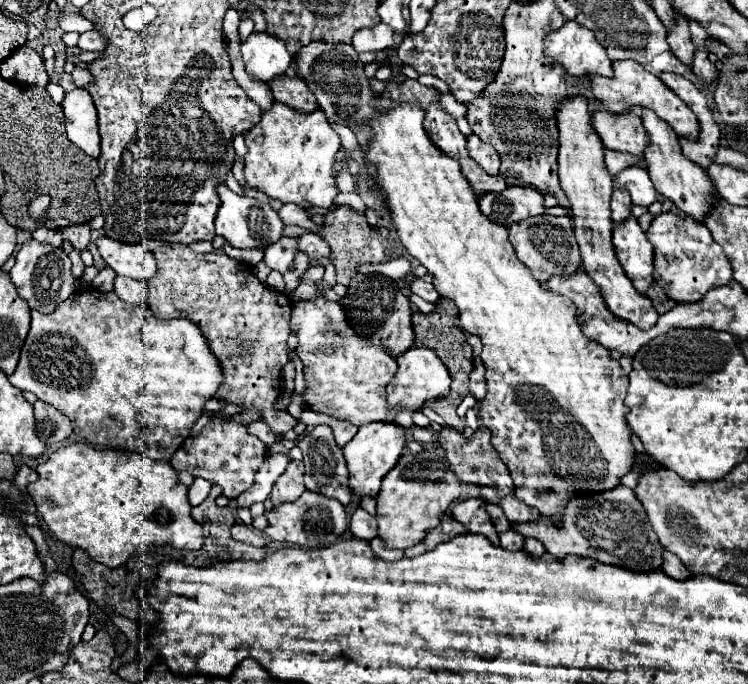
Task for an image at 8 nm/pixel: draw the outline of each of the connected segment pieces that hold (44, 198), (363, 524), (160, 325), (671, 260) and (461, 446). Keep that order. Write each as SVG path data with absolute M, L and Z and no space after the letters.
M40 195L38 199L34 199L30 203L30 215L32 217L44 217L44 213L46 213L48 207L50 207L50 197L48 195Z
M356 507L352 521L350 521L350 531L356 539L364 539L364 541L372 541L374 537L378 537L378 529L376 529L376 517L372 517L370 513L366 513L362 507Z
M94 289L84 291L84 293L74 293L62 305L58 305L56 313L52 313L52 315L42 315L38 311L32 311L32 325L30 325L28 339L22 347L18 367L16 367L14 375L10 375L10 383L14 387L18 387L20 391L34 393L40 401L50 403L52 407L62 411L66 417L70 417L74 433L80 435L82 439L86 439L88 443L92 443L96 447L136 451L136 453L142 453L150 459L160 459L160 461L170 461L172 453L190 437L194 423L198 421L198 417L204 411L204 403L216 395L222 379L224 377L222 377L220 361L216 361L216 355L212 353L212 349L208 349L208 341L204 339L204 335L196 323L190 323L188 319L170 319L170 321L156 319L150 311L144 311L140 307L136 311L136 307L132 307L130 303L124 303L114 291L112 293L100 293Z
M660 213L646 231L654 245L654 281L662 291L678 303L692 303L702 299L710 289L730 283L732 267L722 247L712 239L706 225L696 225L690 217Z
M446 427L446 429L440 431L438 441L440 441L440 445L444 447L446 457L448 457L450 465L452 465L454 473L460 477L460 481L464 481L464 483L474 483L474 485L490 485L490 487L496 487L498 497L506 497L506 495L510 495L510 493L514 491L512 477L510 477L506 465L500 461L496 449L492 447L488 431L478 429L470 439L464 439L462 433L458 433L458 431Z

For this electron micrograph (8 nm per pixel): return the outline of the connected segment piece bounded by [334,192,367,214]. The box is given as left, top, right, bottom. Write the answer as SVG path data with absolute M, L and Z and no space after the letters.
M350 192L346 194L338 194L334 199L334 205L348 205L358 211L358 213L365 214L367 207L361 200L360 196L356 192Z

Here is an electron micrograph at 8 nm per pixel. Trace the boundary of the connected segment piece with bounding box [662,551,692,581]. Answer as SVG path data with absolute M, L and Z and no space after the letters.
M664 551L664 563L662 563L662 571L668 575L668 577L672 577L672 579L678 579L678 581L682 581L682 579L688 579L692 573L688 573L688 569L684 567L684 563L674 555L674 553L668 553L668 551Z

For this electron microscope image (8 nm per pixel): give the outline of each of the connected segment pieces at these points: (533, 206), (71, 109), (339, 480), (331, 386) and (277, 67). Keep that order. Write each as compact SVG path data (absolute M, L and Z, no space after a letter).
M508 187L504 193L486 193L478 199L480 211L498 225L510 227L534 215L546 213L544 195L532 187Z
M74 89L66 93L62 103L66 113L66 135L88 157L100 157L100 135L96 123L96 107L86 89Z
M314 427L312 431L308 431L302 441L298 441L298 447L302 449L304 455L304 465L306 465L306 473L304 473L304 487L308 491L314 493L322 493L326 497L338 499L342 505L350 503L350 489L348 489L348 471L346 471L346 461L342 457L342 447L336 445L332 429L330 427Z
M324 297L298 301L292 307L290 329L298 337L296 353L304 363L304 379L306 379L306 403L312 411L326 413L340 421L350 421L356 427L368 425L372 421L384 421L386 417L386 385L394 377L398 365L386 353L384 347L372 345L368 339L362 339L354 333L350 323L346 321L344 307L340 303L332 303Z
M252 33L248 41L242 43L242 59L246 73L252 79L270 83L276 77L286 75L292 55L288 53L284 41L270 37L268 33Z

